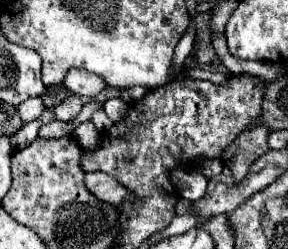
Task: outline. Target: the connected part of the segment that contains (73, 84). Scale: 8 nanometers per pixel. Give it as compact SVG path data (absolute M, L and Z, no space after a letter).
M70 69L62 81L64 89L74 93L74 95L84 95L84 97L96 97L102 89L106 89L104 81L88 71L78 71L78 69Z

